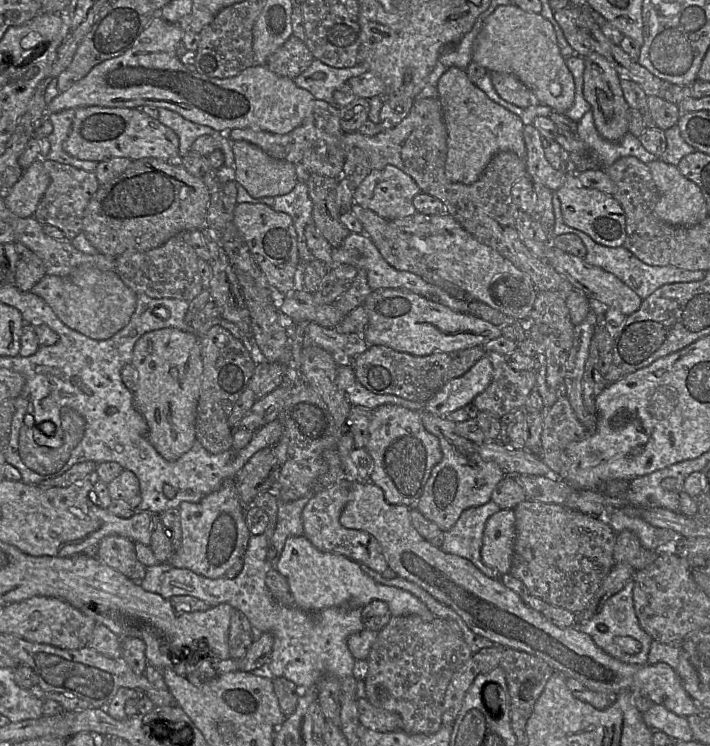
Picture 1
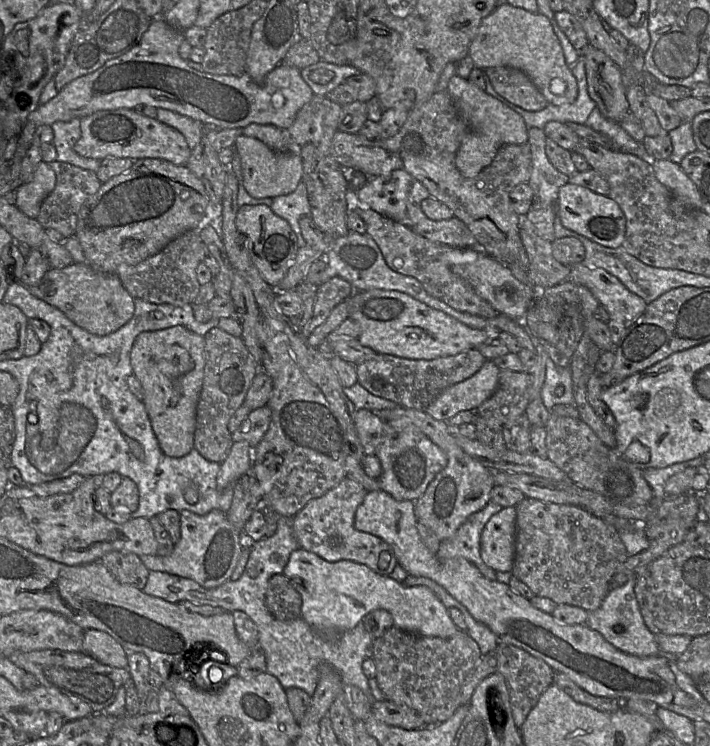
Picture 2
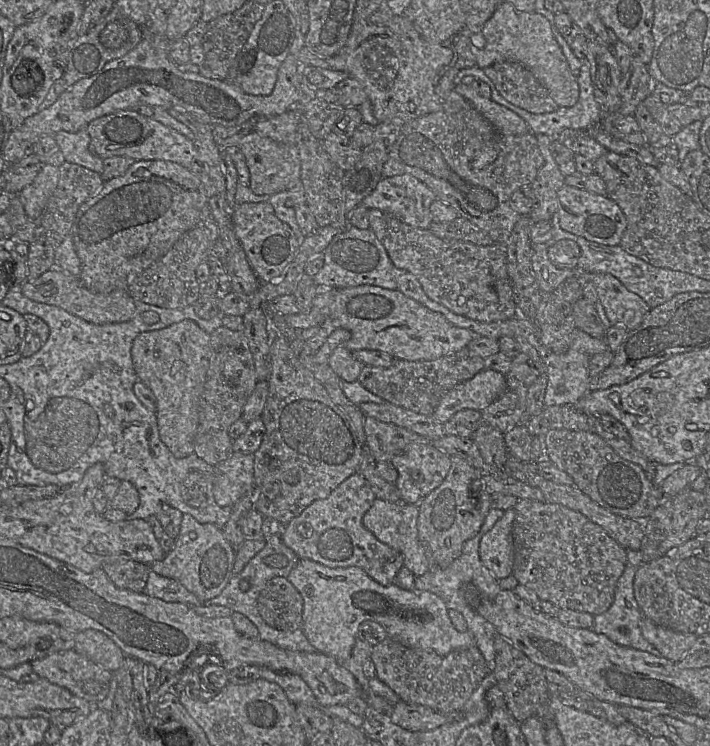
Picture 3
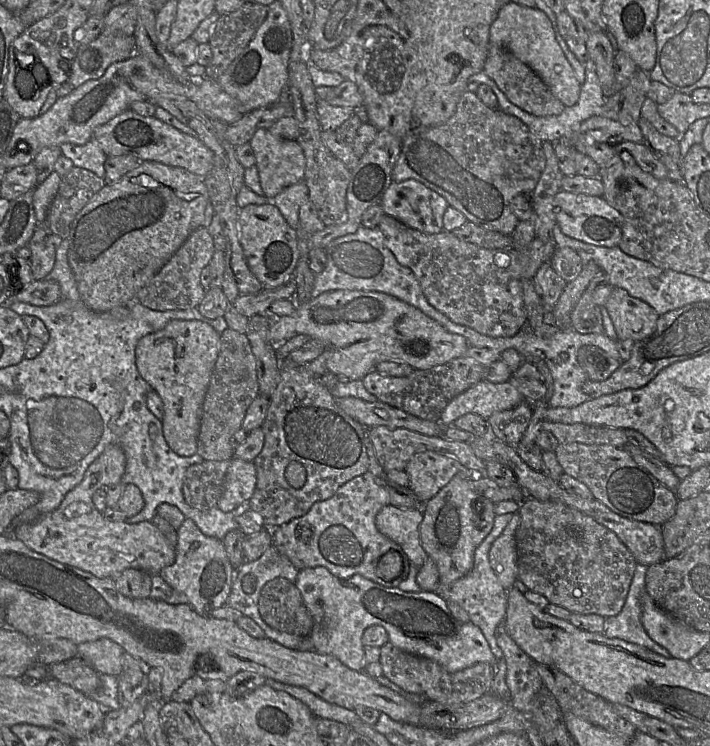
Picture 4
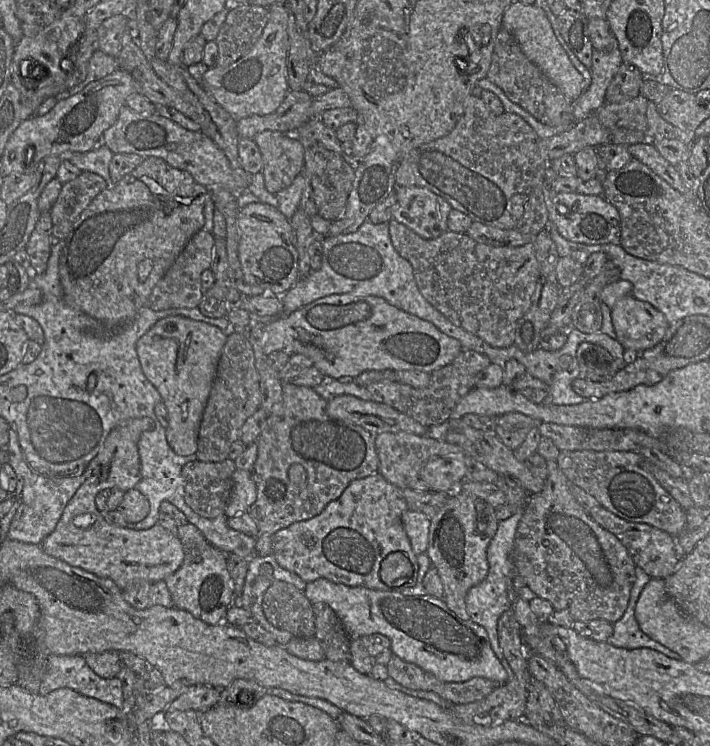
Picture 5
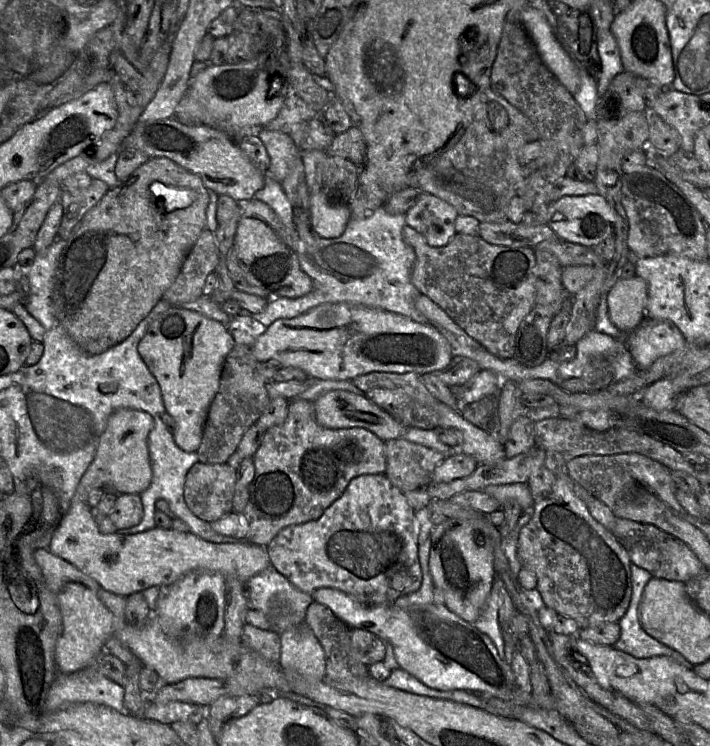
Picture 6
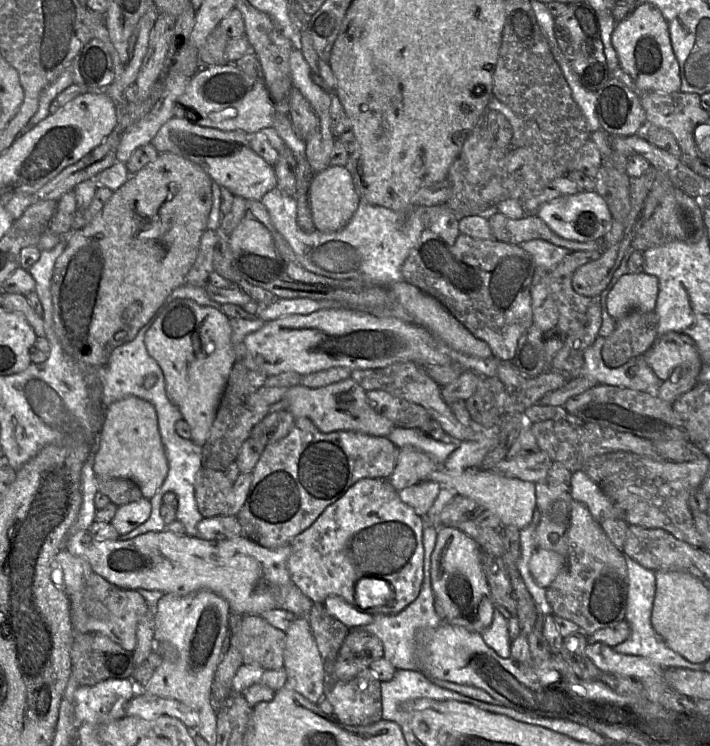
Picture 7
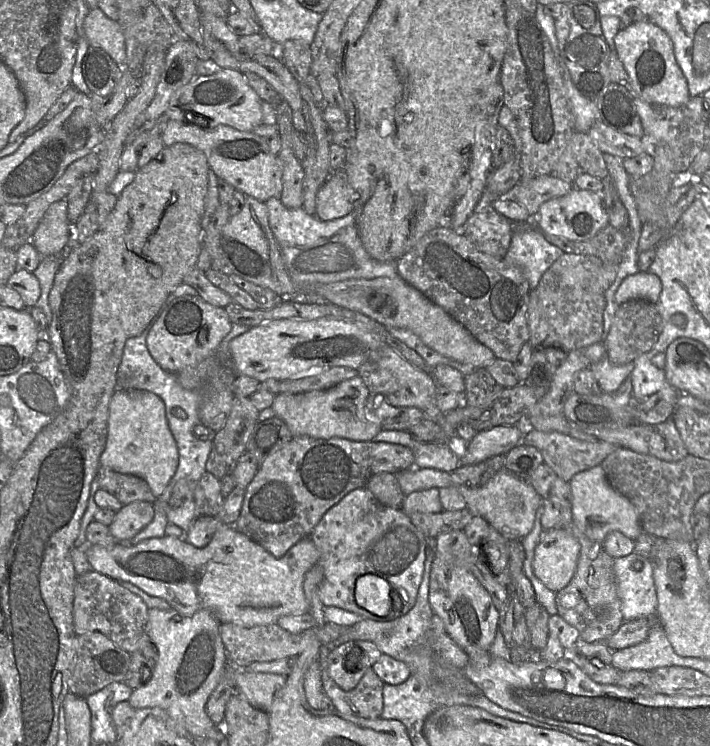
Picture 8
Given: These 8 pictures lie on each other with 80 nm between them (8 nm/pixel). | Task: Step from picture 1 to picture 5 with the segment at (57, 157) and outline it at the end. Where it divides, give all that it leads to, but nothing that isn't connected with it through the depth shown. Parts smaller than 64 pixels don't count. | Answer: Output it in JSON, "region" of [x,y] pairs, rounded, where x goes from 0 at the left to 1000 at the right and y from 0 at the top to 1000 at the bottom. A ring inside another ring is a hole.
{"region":[[[145,192],[123,204],[94,202],[85,210],[86,214],[97,214],[114,229],[125,229],[145,237],[152,248],[158,248],[154,232],[154,220],[161,205]]]}

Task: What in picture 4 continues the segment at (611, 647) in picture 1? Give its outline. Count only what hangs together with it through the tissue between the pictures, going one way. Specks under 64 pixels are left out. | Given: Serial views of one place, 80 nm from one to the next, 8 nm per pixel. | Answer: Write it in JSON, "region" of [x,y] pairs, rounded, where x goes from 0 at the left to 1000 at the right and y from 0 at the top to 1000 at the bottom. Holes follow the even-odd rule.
{"region":[[[897,756],[879,812],[870,824],[852,828],[848,850],[855,855],[873,857],[934,881],[946,882],[937,869],[911,851],[903,836],[901,799],[908,787],[910,763],[911,760]]]}

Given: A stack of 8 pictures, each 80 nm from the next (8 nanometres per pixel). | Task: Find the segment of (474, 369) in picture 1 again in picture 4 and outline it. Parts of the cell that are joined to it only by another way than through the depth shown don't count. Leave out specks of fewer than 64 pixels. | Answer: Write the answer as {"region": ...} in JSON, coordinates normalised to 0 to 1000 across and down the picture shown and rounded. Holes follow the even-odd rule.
{"region":[[[680,508],[637,535],[618,566],[623,571],[637,570],[659,554],[689,560],[699,552],[727,546],[738,536],[738,531],[717,511],[693,513]]]}

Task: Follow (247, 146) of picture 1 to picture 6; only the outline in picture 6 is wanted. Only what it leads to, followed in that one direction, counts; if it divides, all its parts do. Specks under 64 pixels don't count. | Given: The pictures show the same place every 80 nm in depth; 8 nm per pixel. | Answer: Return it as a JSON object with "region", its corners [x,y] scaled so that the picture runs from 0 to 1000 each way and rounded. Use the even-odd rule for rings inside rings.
{"region":[[[365,173],[359,176],[375,197],[380,220],[376,239],[397,245],[408,232],[417,212],[424,205],[407,180],[390,174]]]}

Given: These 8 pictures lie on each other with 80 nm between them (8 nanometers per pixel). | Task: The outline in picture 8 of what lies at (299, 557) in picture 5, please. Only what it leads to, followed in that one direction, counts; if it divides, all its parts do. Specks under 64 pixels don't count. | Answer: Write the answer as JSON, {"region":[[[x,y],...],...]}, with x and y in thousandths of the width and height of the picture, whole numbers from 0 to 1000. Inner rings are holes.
{"region":[[[515,651],[504,654],[492,660],[461,685],[435,720],[451,741],[446,756],[455,761],[455,777],[449,784],[448,795],[456,812],[476,814],[497,820],[511,830],[528,831],[558,830],[583,812],[599,764],[601,721],[580,701],[576,690],[566,681],[537,676]],[[515,769],[530,771],[551,786],[552,816],[542,827],[531,827],[501,808],[501,779]]]}

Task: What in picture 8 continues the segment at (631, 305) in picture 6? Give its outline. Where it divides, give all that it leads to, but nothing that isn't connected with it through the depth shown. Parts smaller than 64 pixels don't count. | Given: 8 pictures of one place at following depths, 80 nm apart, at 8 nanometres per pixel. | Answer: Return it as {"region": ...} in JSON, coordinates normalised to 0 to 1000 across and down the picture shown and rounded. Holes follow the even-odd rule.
{"region":[[[900,363],[882,371],[866,393],[870,409],[889,401],[910,401],[924,406],[932,389],[930,373],[915,365]]]}

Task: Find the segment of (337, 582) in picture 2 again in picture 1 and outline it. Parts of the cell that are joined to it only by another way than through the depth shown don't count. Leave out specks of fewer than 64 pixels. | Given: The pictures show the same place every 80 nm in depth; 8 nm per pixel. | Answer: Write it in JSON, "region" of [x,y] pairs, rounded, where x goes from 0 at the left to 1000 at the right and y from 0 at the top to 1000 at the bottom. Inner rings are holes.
{"region":[[[428,717],[404,723],[390,764],[404,776],[417,814],[431,822],[445,823],[486,811],[511,815],[527,804],[535,804],[546,810],[554,826],[589,824],[600,832],[614,828],[601,811],[580,795],[530,780],[506,755],[477,743],[448,737]]]}

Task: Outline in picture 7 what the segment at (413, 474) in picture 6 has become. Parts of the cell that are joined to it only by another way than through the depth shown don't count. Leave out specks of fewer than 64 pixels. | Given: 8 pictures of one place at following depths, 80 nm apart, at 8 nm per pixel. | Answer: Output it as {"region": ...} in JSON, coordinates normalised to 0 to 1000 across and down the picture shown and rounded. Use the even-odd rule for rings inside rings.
{"region":[[[568,599],[562,601],[556,629],[546,642],[563,658],[601,645],[615,627],[621,626],[603,609],[582,599]]]}

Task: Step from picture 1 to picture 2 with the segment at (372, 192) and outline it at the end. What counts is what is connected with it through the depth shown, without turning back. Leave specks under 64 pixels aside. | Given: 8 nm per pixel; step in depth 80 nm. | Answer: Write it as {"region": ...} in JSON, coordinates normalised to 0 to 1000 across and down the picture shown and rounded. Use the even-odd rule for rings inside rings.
{"region":[[[558,227],[546,233],[521,237],[518,244],[499,261],[500,272],[525,280],[534,287],[582,304],[600,291],[593,279],[593,271],[603,265],[601,252],[569,227]]]}

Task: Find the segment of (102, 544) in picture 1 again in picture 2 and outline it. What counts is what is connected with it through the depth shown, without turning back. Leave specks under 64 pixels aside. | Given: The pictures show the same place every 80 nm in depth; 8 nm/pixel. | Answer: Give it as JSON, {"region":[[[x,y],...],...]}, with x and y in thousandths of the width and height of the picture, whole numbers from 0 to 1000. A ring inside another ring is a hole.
{"region":[[[158,739],[148,743],[141,753],[169,782],[201,792],[211,764],[194,744],[183,740]]]}

